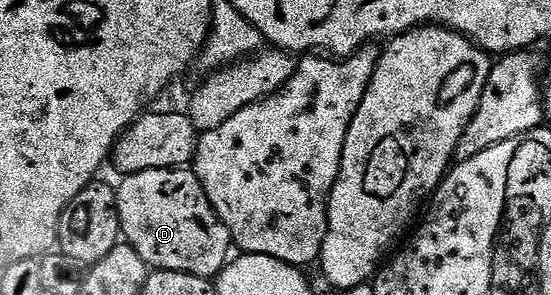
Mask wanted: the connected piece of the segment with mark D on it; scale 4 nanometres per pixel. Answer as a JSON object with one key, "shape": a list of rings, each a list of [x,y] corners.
{"shape":[[[189,168],[140,171],[136,175],[122,177],[119,182],[116,192],[122,237],[125,244],[131,245],[136,255],[144,259],[147,267],[154,271],[184,271],[188,275],[200,275],[211,279],[217,278],[226,268],[232,257],[230,232],[216,215],[212,203],[208,203],[208,195],[204,195],[204,187],[193,171]]]}

